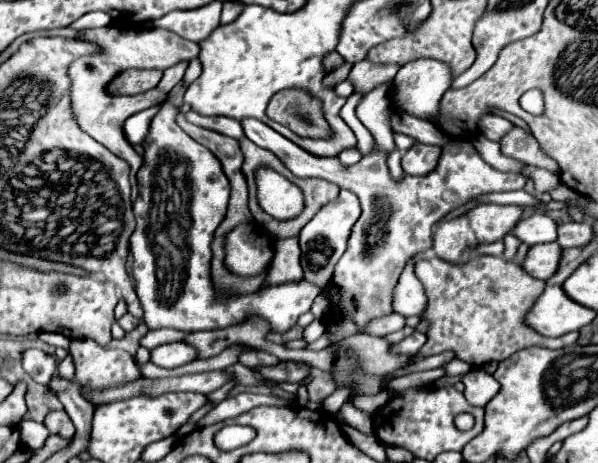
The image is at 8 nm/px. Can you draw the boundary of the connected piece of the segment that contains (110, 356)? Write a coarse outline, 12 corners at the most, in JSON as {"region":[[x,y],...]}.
{"region":[[74,339],[76,381],[104,389],[140,377],[132,355]]}

